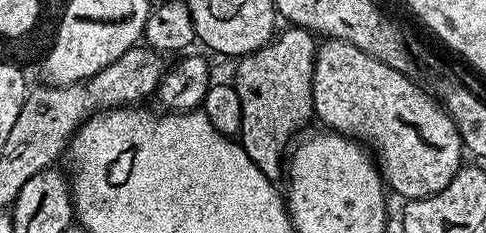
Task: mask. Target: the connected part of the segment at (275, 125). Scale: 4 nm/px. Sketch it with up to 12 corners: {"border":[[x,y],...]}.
{"border":[[284,27],[238,57],[245,154],[270,180],[312,119],[316,37]]}

